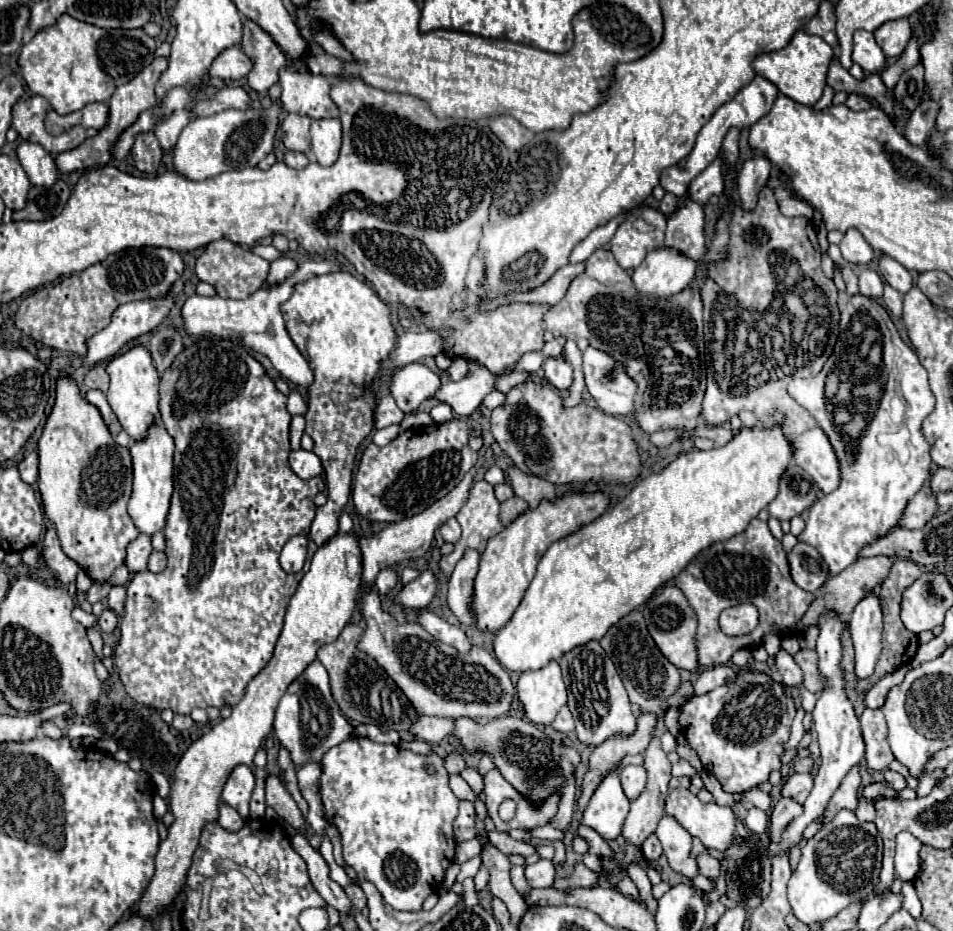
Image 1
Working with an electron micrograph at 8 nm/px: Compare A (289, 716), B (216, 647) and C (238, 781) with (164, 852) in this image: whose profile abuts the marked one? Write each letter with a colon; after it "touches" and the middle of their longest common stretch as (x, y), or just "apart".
A: touches (285, 692)
B: touches (276, 641)
C: touches (230, 773)

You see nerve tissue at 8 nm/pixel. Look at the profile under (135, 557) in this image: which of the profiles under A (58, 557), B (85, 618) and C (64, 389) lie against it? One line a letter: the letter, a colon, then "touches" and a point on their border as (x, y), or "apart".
A: apart
B: apart
C: touches (126, 546)

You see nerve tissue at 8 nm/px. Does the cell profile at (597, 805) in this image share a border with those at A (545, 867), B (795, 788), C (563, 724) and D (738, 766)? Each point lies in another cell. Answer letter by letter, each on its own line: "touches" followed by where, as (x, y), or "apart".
A: apart
B: apart
C: apart
D: apart

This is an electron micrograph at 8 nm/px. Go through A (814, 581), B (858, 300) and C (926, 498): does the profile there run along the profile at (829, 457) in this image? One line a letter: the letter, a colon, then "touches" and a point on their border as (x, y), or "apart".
A: apart
B: touches (837, 459)
C: apart

